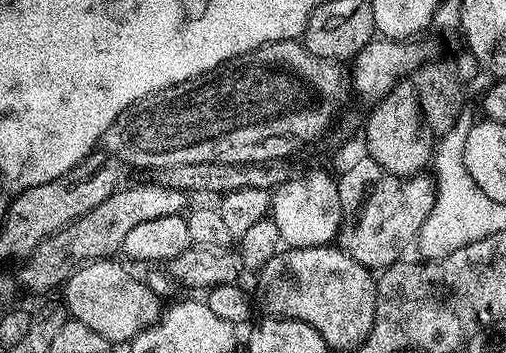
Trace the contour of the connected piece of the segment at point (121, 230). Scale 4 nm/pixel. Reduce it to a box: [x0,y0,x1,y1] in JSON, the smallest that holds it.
[24,182,190,291]

